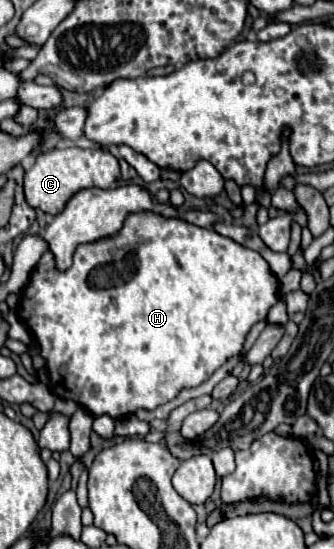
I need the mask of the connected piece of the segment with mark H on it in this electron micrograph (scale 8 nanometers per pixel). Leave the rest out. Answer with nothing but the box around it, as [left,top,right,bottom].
[17,213,279,419]

